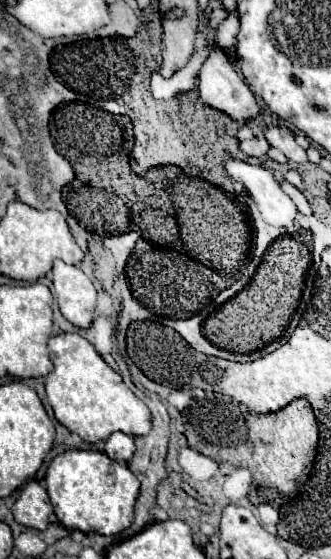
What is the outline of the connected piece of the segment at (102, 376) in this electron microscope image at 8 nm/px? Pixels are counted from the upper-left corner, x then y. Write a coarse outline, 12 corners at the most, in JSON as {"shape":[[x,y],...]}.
{"shape":[[79,334],[49,338],[55,418],[85,442],[151,412]]}

